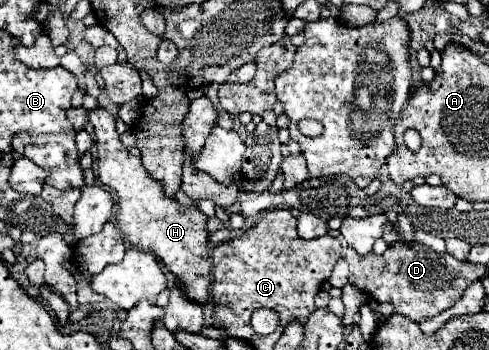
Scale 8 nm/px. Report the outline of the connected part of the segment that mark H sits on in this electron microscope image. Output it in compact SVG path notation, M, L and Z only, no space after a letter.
M98 106L88 110L88 122L96 132L96 166L98 166L98 182L112 188L118 196L116 220L122 234L130 240L132 246L144 248L156 254L168 270L182 280L184 290L192 300L206 302L208 300L208 284L210 284L210 256L208 256L208 230L206 216L194 206L180 204L164 196L162 186L144 170L140 162L138 148L126 148L118 140L118 132L114 128L114 116L106 112L106 108Z

